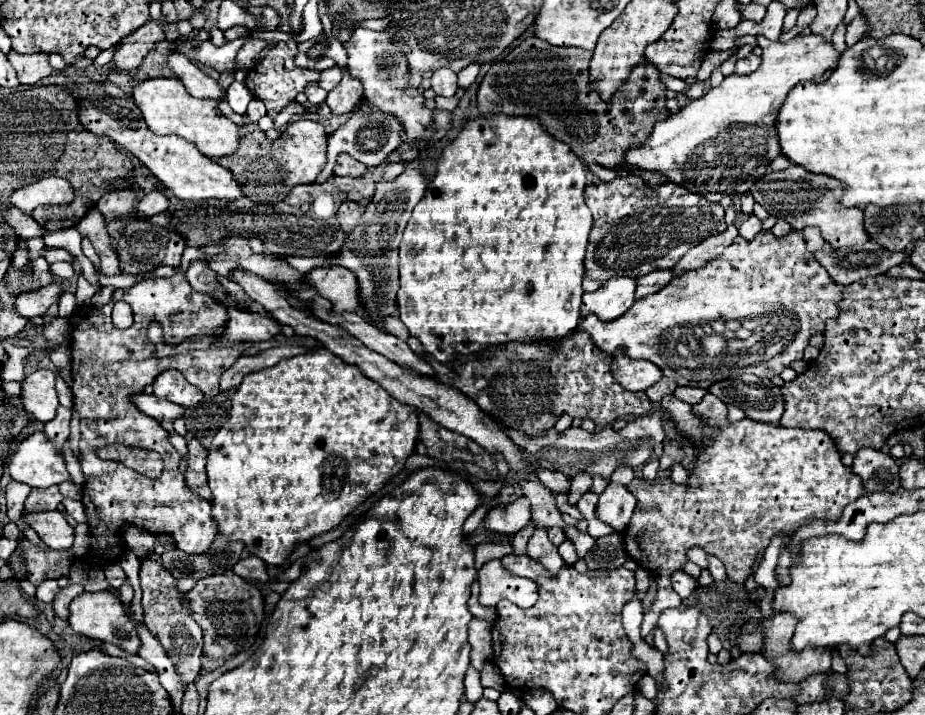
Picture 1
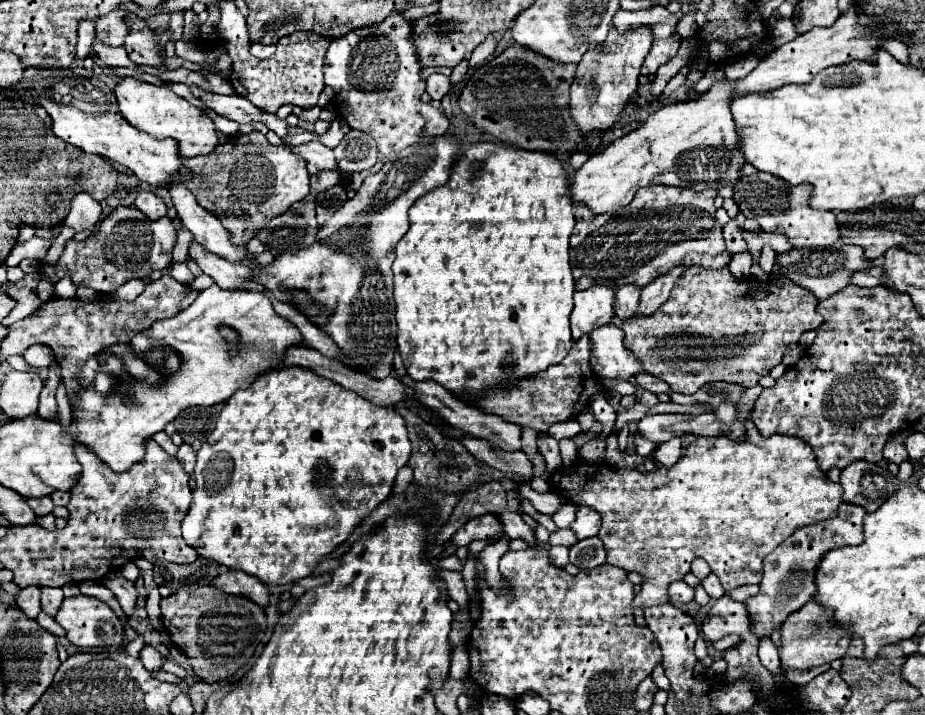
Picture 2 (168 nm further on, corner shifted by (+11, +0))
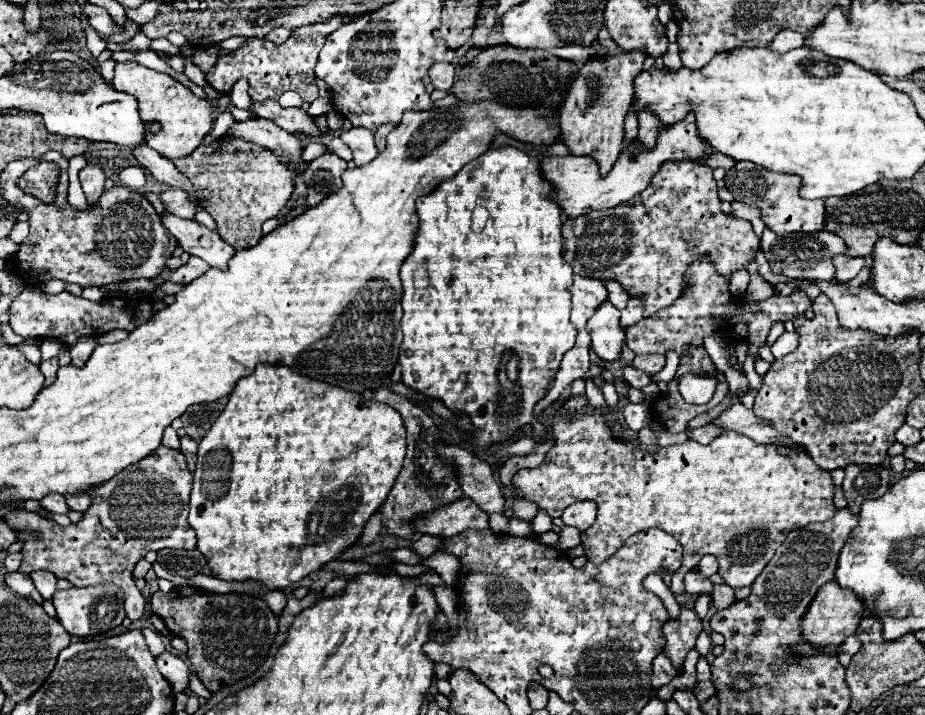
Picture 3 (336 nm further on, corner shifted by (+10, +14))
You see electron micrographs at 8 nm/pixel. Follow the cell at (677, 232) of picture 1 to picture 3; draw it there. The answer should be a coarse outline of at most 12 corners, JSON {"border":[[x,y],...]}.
{"border":[[664,162],[636,202],[562,226],[574,274],[644,316],[692,260],[730,278],[760,238],[720,210],[712,168]]}

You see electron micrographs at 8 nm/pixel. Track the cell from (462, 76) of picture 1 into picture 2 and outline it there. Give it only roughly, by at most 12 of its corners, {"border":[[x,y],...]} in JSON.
{"border":[[487,38],[475,48],[469,58],[469,66],[477,68],[487,60],[495,48],[497,40]]}

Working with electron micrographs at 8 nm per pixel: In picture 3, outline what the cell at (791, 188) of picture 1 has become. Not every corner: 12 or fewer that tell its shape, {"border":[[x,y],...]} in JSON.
{"border":[[736,162],[724,182],[778,236],[820,232],[824,200],[800,176]]}

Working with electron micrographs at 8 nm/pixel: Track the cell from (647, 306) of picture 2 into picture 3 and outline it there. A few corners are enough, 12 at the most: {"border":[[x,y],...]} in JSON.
{"border":[[630,298],[622,310],[624,328],[636,324],[644,316],[644,300]]}

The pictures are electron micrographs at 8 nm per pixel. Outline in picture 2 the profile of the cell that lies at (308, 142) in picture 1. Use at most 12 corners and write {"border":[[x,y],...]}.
{"border":[[265,134],[183,158],[181,182],[245,248],[309,194],[303,158]]}

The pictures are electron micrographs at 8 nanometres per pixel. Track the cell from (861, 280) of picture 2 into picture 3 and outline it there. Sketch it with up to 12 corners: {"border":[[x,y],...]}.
{"border":[[834,258],[836,280],[846,282],[864,268],[864,258]]}

